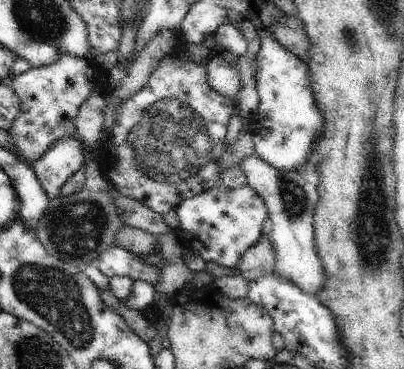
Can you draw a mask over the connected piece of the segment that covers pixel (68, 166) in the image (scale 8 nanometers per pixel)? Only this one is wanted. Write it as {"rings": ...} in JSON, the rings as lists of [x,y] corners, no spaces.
{"rings":[[[76,135],[74,138],[58,140],[31,166],[51,202],[59,196],[66,180],[85,167],[86,162],[86,151]]]}

